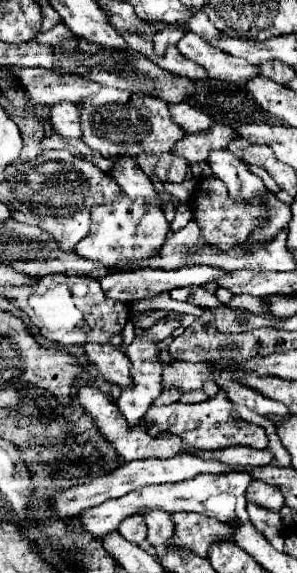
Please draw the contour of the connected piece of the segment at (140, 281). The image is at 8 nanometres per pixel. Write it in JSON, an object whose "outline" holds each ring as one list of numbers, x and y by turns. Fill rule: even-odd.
{"outline":[[183,266,177,270,159,270,159,268,141,268,141,270,133,270,133,272,113,272,107,274,103,278,99,278,99,284,105,292,105,296,111,296,113,300,121,300,123,304,135,302,135,300,143,300,143,298,153,298,157,294,163,292,171,292,175,288,185,288,185,286,205,286,209,282,217,282,217,278,231,274,225,272,221,268,213,268,213,266]]}

